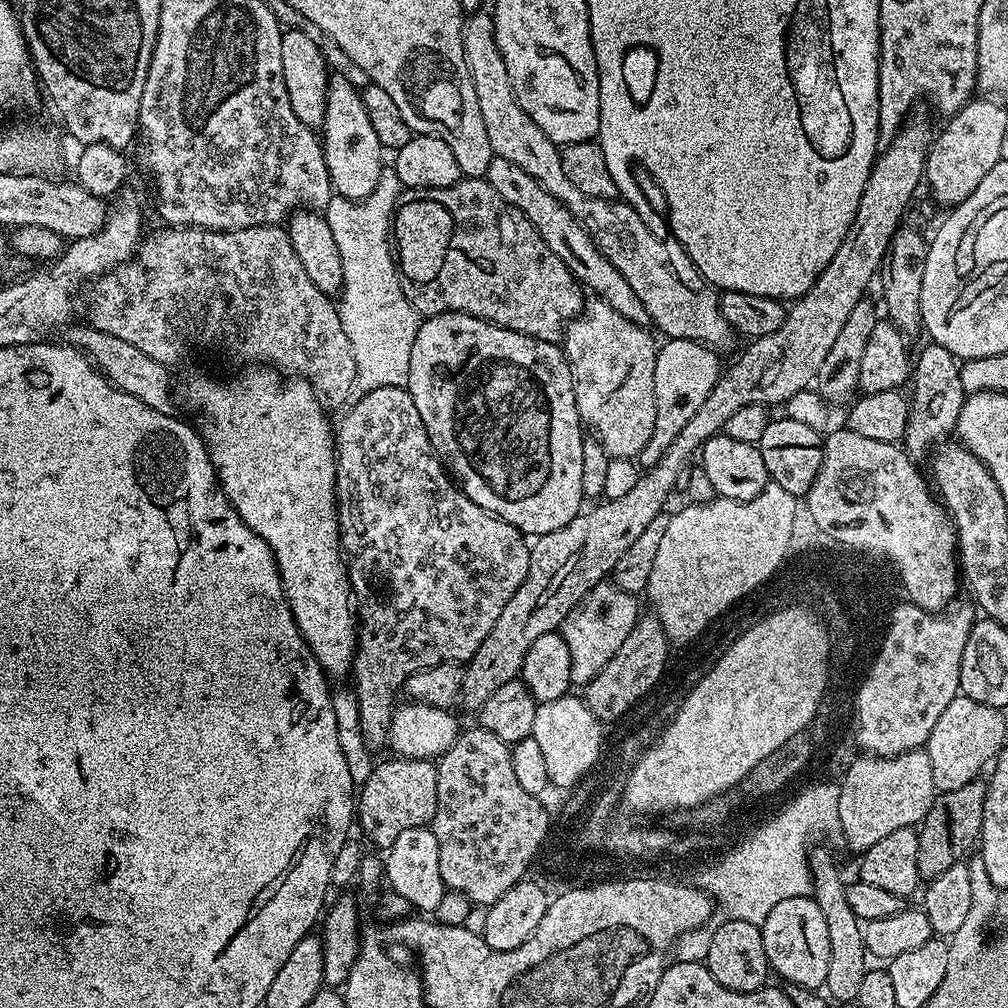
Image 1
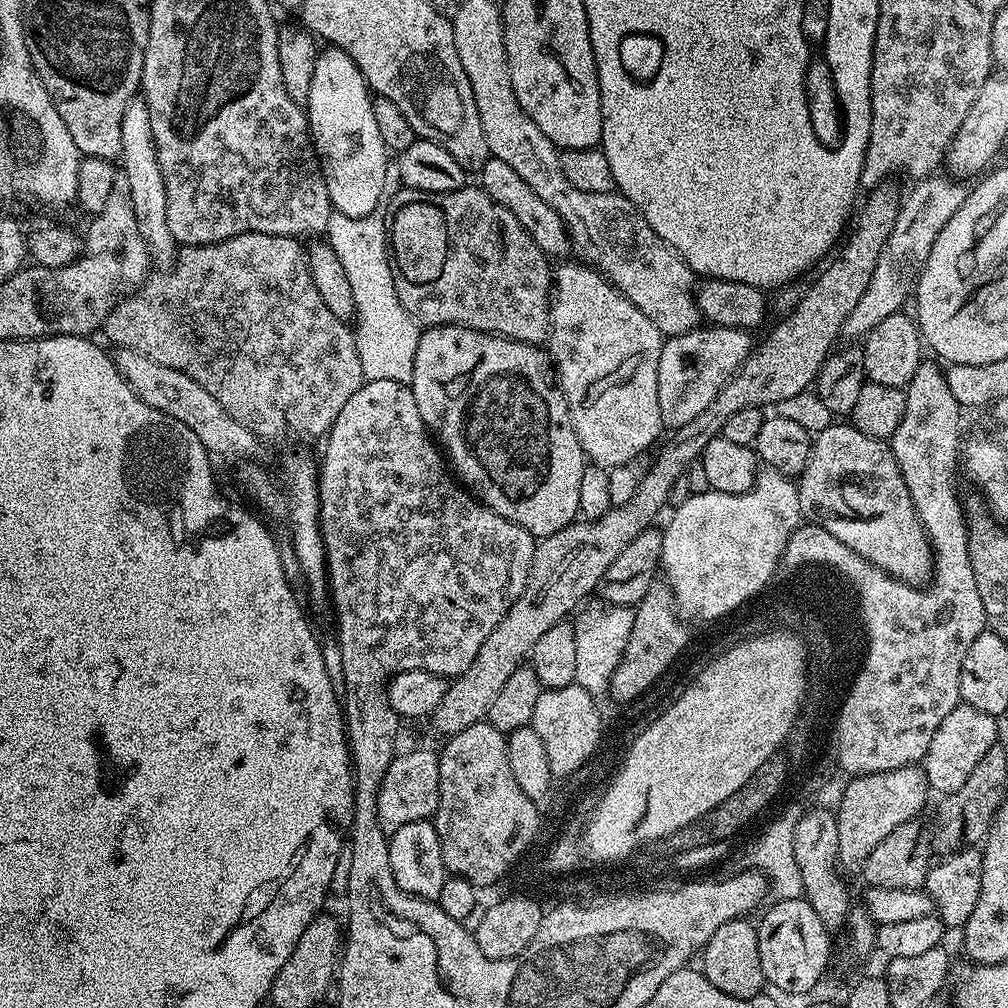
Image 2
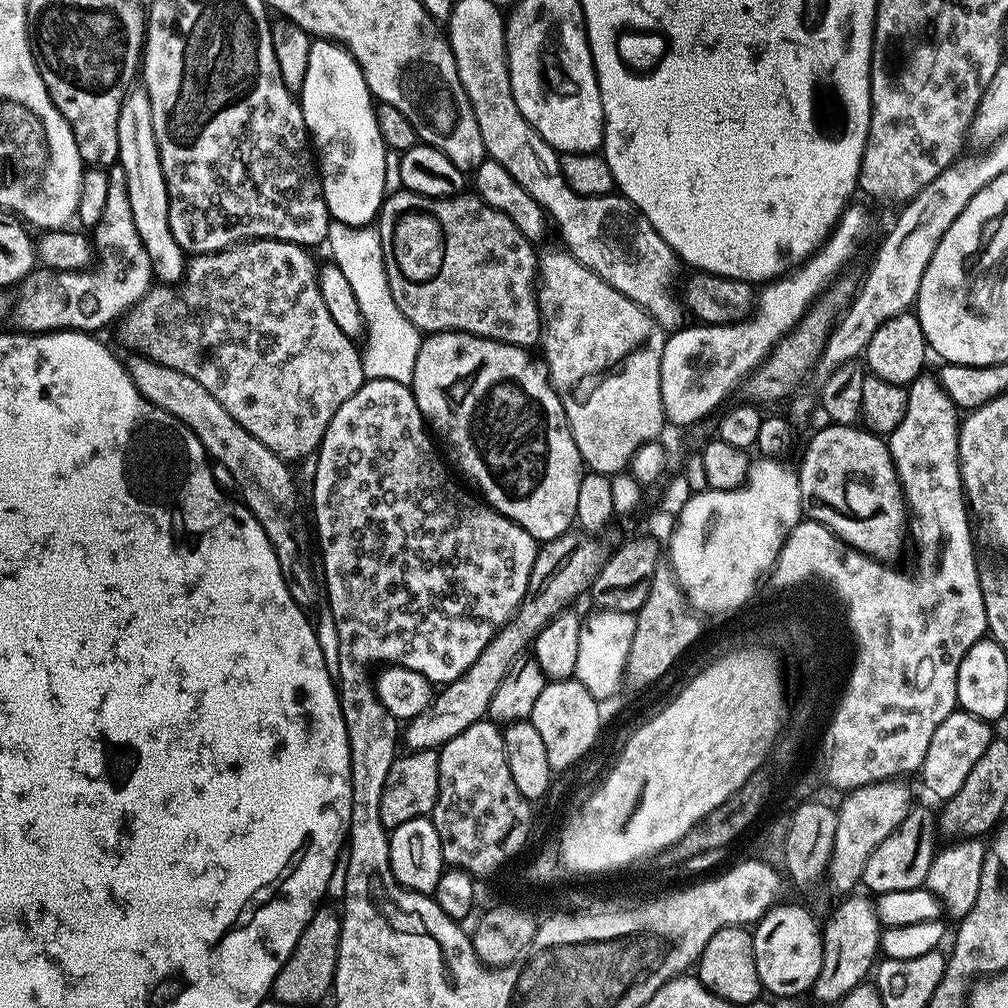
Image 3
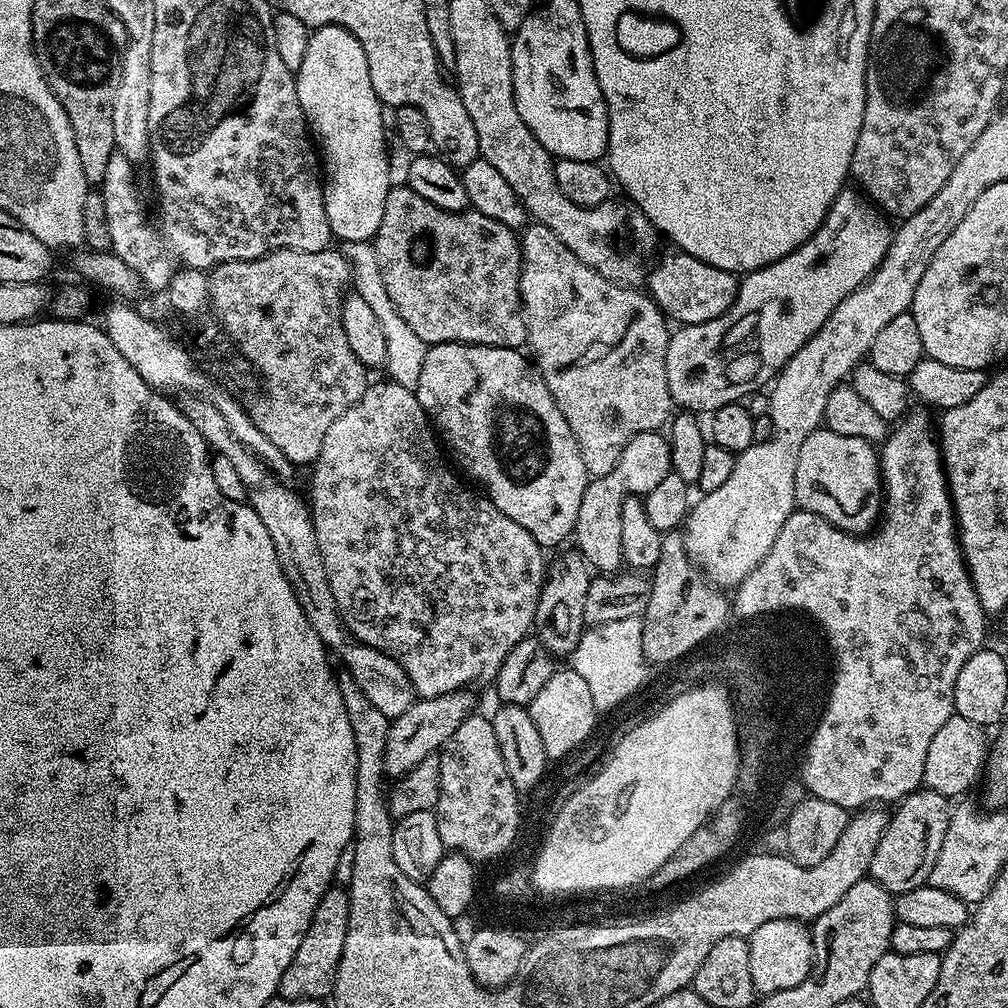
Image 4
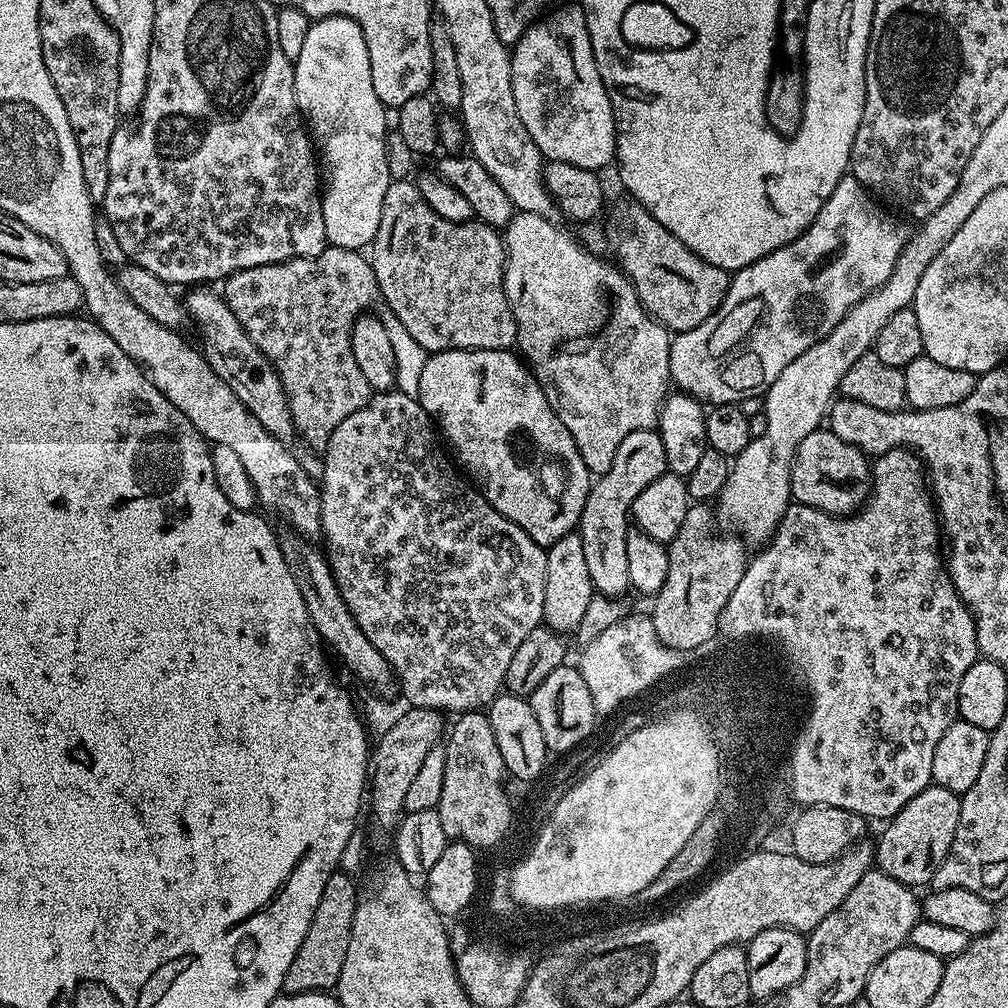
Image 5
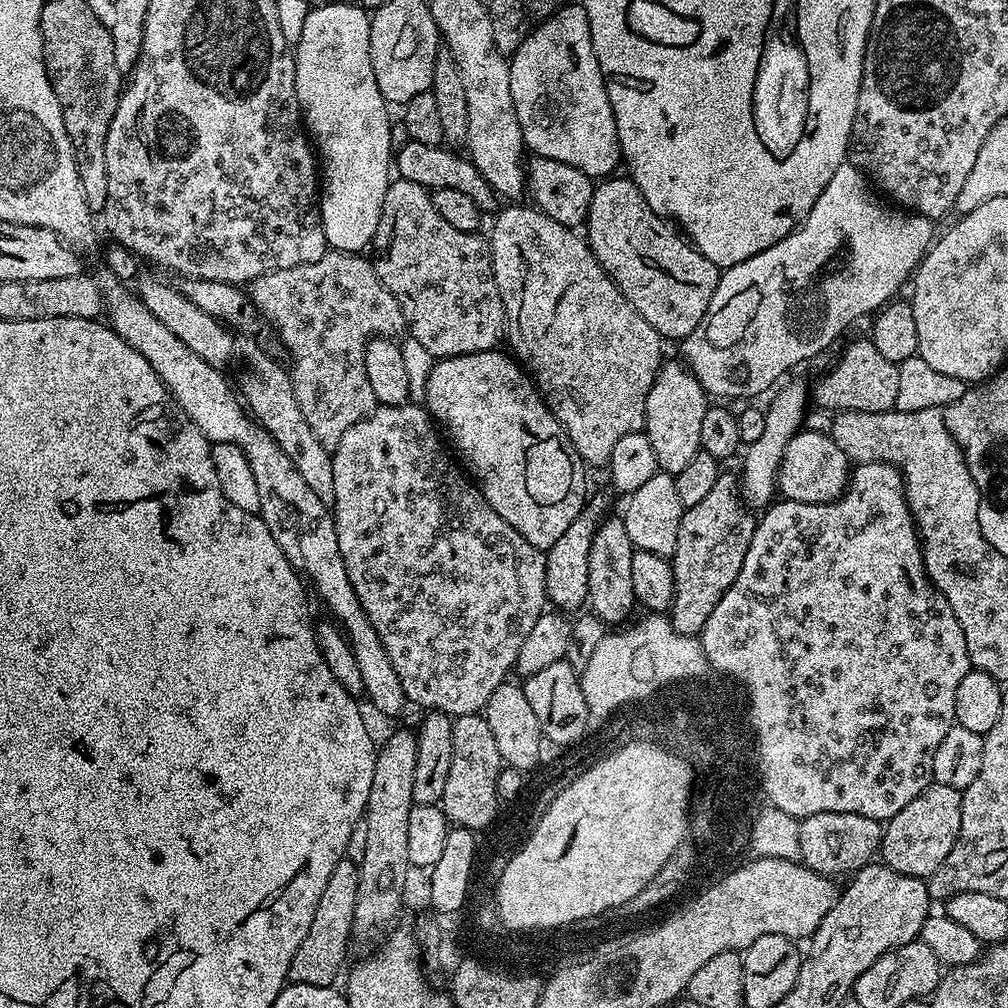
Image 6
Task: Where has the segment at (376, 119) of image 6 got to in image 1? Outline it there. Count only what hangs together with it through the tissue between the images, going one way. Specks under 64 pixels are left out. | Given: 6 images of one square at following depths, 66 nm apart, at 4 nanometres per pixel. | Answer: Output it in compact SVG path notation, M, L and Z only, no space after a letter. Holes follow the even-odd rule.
M333 75L328 82L322 143L333 193L348 200L366 199L380 177L382 149L378 134L374 134L374 126L370 126L370 118L366 118L366 108L362 106L358 88L344 76Z

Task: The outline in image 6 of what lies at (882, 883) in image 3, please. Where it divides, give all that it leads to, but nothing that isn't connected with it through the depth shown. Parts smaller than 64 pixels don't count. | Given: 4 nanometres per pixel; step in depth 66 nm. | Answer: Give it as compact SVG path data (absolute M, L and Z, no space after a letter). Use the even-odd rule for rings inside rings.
M935 782L928 785L914 802L902 806L883 825L884 838L878 849L883 863L898 870L898 874L927 878L946 862L946 854L958 838L962 822L962 792L954 786L942 786ZM884 855L884 856L883 856Z

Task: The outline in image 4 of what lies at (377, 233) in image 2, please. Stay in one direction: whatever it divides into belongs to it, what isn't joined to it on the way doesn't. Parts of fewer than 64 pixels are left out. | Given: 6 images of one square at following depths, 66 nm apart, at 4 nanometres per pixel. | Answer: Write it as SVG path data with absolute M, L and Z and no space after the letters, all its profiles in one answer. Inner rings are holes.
M368 242L345 243L342 251L352 270L351 283L354 285L354 290L370 305L370 310L374 310L374 315L378 318L378 326L382 326L382 335L386 338L386 358L388 359L386 372L392 375L389 376L391 383L415 389L418 374L422 374L422 362L426 358L428 348L422 342L422 338L418 338L418 334L414 334L414 330L410 330L410 326L406 326L402 314L398 314L394 302L390 302L390 294L386 294L386 286L382 282L382 274L378 270L375 247Z

